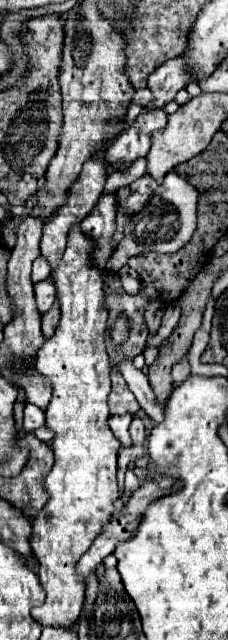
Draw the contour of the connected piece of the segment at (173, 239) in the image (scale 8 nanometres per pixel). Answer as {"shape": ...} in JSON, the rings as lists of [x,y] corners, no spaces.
{"shape":[[[169,171],[163,183],[153,181],[151,175],[145,173],[131,185],[131,189],[133,189],[133,195],[123,203],[123,207],[127,207],[131,215],[129,221],[125,223],[125,239],[119,243],[109,263],[105,265],[105,269],[113,273],[117,273],[127,263],[127,259],[133,255],[147,253],[147,251],[157,251],[157,253],[179,251],[191,239],[197,227],[195,223],[197,223],[199,193],[185,179],[181,179],[175,171]]]}

